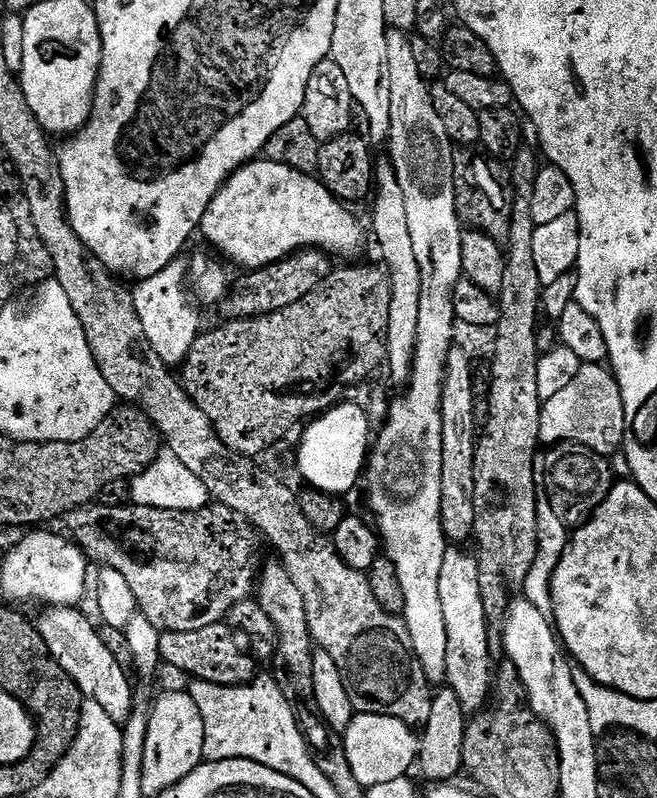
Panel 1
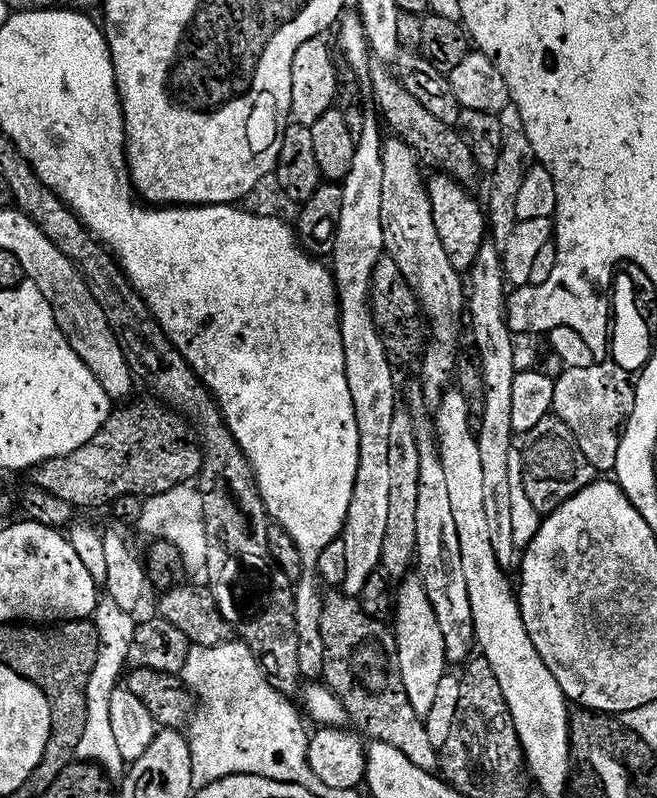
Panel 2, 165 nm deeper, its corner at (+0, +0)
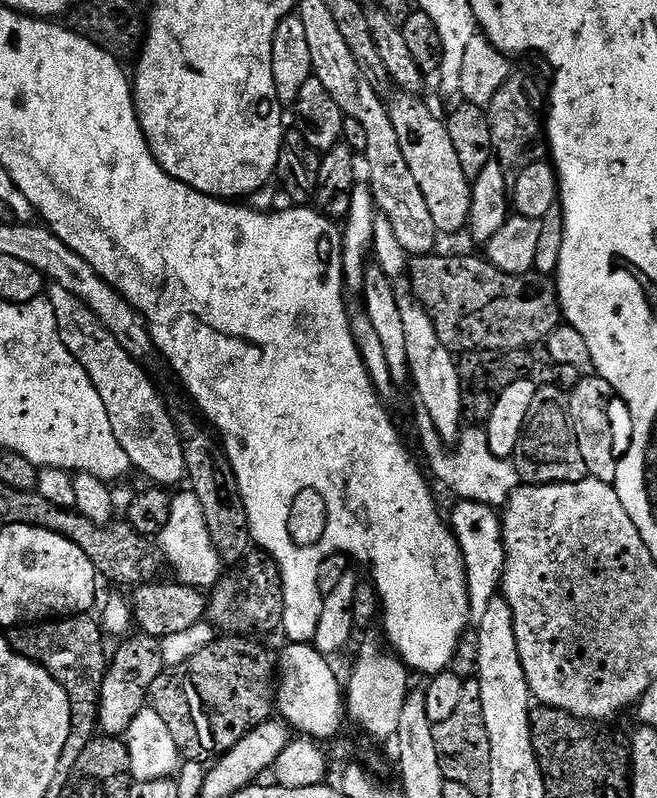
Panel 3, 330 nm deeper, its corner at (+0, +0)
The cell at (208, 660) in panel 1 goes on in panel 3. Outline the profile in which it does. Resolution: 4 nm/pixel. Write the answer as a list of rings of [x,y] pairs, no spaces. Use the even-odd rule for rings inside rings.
[[[143,632],[125,637],[109,659],[104,675],[102,694],[99,695],[99,729],[107,736],[121,737],[127,732],[130,722],[146,706],[148,689],[164,669],[160,640]]]

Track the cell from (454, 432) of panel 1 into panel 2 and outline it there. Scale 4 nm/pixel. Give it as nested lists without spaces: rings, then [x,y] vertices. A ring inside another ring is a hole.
[[[399,138],[385,139],[382,150],[384,250],[398,262],[402,278],[406,278],[420,301],[420,311],[430,325],[430,339],[422,353],[424,361],[420,364],[418,380],[424,390],[425,405],[436,406],[449,391],[456,375],[456,361],[461,351],[460,323],[466,320],[466,284],[460,281],[463,280],[461,273],[451,265],[442,240],[438,238],[426,180],[420,177],[420,168],[421,161],[410,146]]]

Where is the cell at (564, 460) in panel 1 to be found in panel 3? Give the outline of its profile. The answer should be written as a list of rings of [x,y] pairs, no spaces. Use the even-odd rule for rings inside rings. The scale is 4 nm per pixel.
[[[554,385],[537,387],[534,403],[530,407],[514,455],[519,479],[524,484],[562,484],[582,480],[588,476],[588,467],[578,450],[576,431],[572,429],[572,418],[567,407],[560,403],[566,400],[566,392]]]

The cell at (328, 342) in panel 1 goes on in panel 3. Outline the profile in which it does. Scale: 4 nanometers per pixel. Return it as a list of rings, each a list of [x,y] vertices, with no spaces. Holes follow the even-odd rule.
[[[418,256],[411,261],[412,292],[425,314],[434,322],[442,346],[454,354],[482,352],[518,352],[535,344],[543,345],[548,336],[562,323],[560,299],[552,276],[541,276],[533,270],[524,275],[510,274],[495,268],[491,260],[480,256]]]

